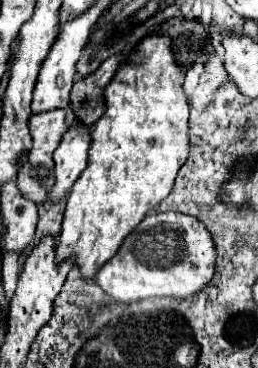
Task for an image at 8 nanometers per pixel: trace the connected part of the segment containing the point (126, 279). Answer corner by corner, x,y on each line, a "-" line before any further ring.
151,212
125,238
119,252
97,272
95,282
117,302
145,298
191,298
205,290
217,272
217,246
213,234
197,218
181,212

